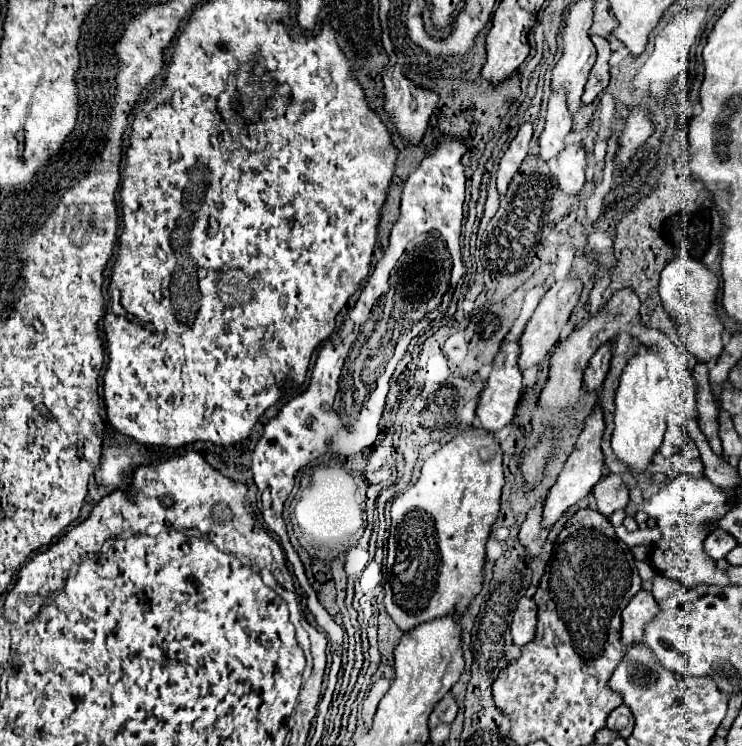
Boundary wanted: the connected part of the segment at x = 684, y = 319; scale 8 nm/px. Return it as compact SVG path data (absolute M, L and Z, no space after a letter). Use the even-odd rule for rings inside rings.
M686 236L680 240L680 246L674 250L674 260L662 270L660 274L660 298L666 314L676 324L678 334L686 342L688 352L698 364L708 364L710 360L718 358L722 352L722 324L716 312L716 292L718 292L718 278L712 274L701 261L693 258Z

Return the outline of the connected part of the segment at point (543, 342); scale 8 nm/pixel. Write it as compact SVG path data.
M564 278L564 280L558 280L540 300L538 308L534 310L532 318L528 320L526 328L524 328L524 334L518 338L518 344L520 344L520 356L518 356L518 366L520 370L524 372L526 368L534 366L534 364L540 364L546 354L556 346L564 326L566 326L566 320L574 308L574 304L578 302L578 296L582 292L582 282L580 280L572 280L572 278Z

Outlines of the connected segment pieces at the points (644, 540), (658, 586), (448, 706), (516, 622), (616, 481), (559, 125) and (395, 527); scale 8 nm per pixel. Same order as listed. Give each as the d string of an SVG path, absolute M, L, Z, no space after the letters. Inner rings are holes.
M618 526L618 528L616 528L616 536L618 536L620 540L624 540L630 548L642 546L642 544L646 544L648 548L652 548L652 546L662 538L662 532L660 532L658 526L654 526L654 528L642 526L642 528L638 528L636 532L628 532L624 526Z
M656 574L652 582L654 582L652 594L654 594L656 600L662 600L662 598L666 598L666 596L670 596L670 594L674 594L676 590L682 588L682 584L678 584L676 580L670 580L670 578L662 576L662 574Z
M446 694L434 708L434 712L430 714L430 720L428 720L428 726L430 728L436 728L438 724L452 724L454 718L458 714L458 706L456 706L456 700L452 694Z
M528 596L520 598L510 628L512 628L512 640L514 640L516 646L524 646L534 638L534 632L536 632L536 604L534 604L532 598L528 598Z
M616 474L604 476L592 490L592 496L596 498L598 512L604 516L612 516L616 510L622 510L628 504L628 490L622 484L622 478Z
M552 92L548 100L548 114L546 114L546 126L540 136L540 156L544 160L550 160L558 152L564 150L564 138L572 130L572 116L570 110L566 110L566 96L562 92Z
M468 428L432 454L424 462L418 482L392 502L384 602L390 618L402 632L410 632L410 628L416 628L418 624L448 614L456 614L456 618L460 618L470 608L470 602L480 594L484 582L486 540L500 512L502 486L504 474L500 446L494 442L492 434L478 434L474 428Z

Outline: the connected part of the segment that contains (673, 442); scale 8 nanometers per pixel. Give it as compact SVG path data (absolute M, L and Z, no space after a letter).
M668 422L668 430L666 430L666 434L664 434L664 442L662 442L662 446L660 446L660 454L662 454L662 456L674 454L674 452L684 444L684 440L686 440L686 436L684 436L682 426L678 426L678 424L674 424L674 422Z

